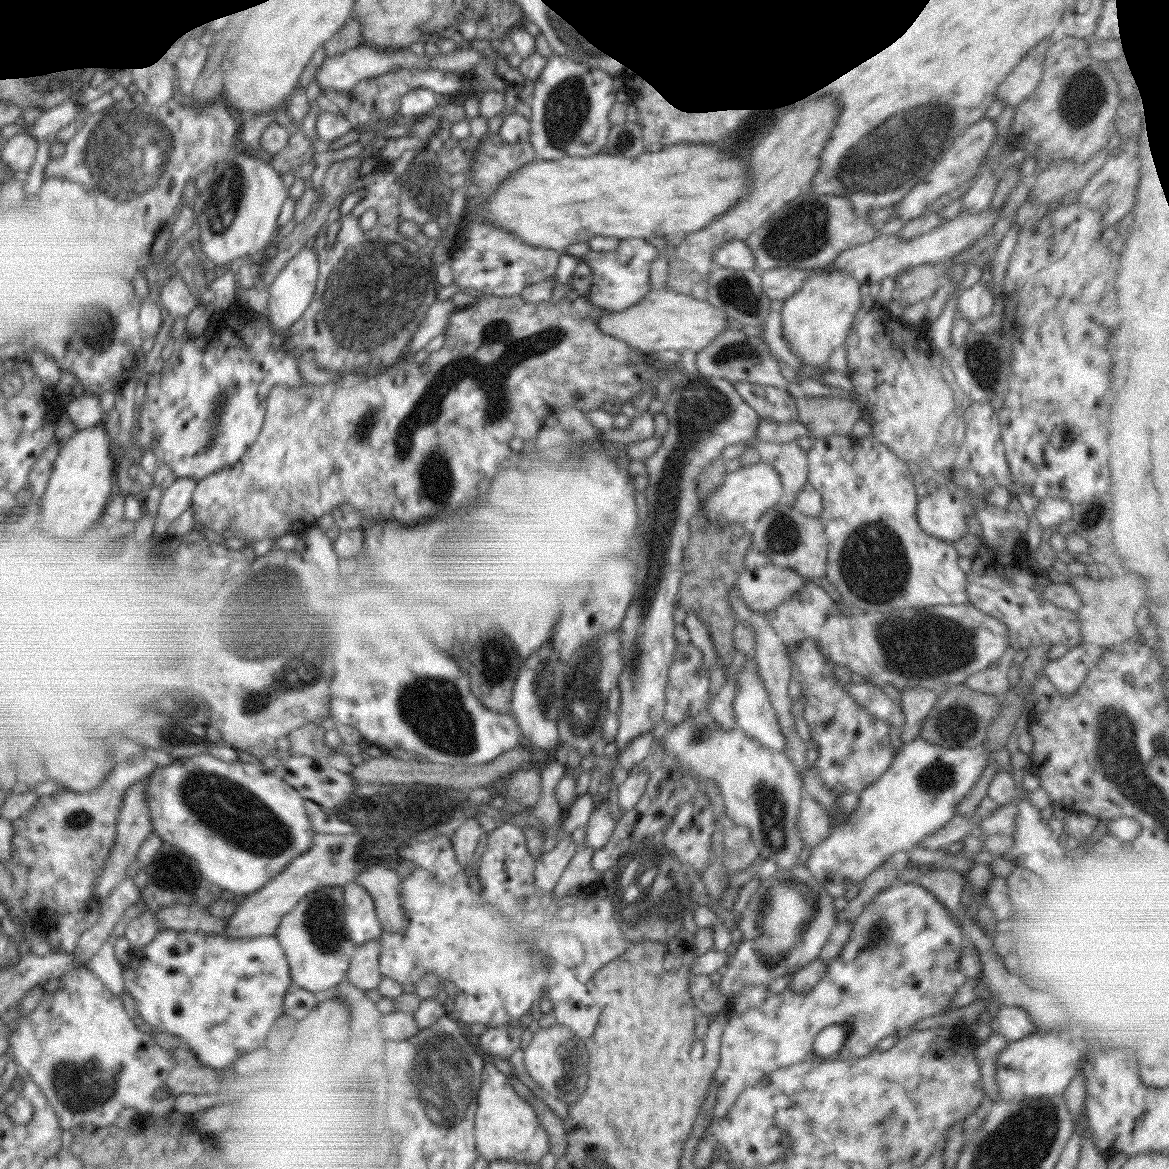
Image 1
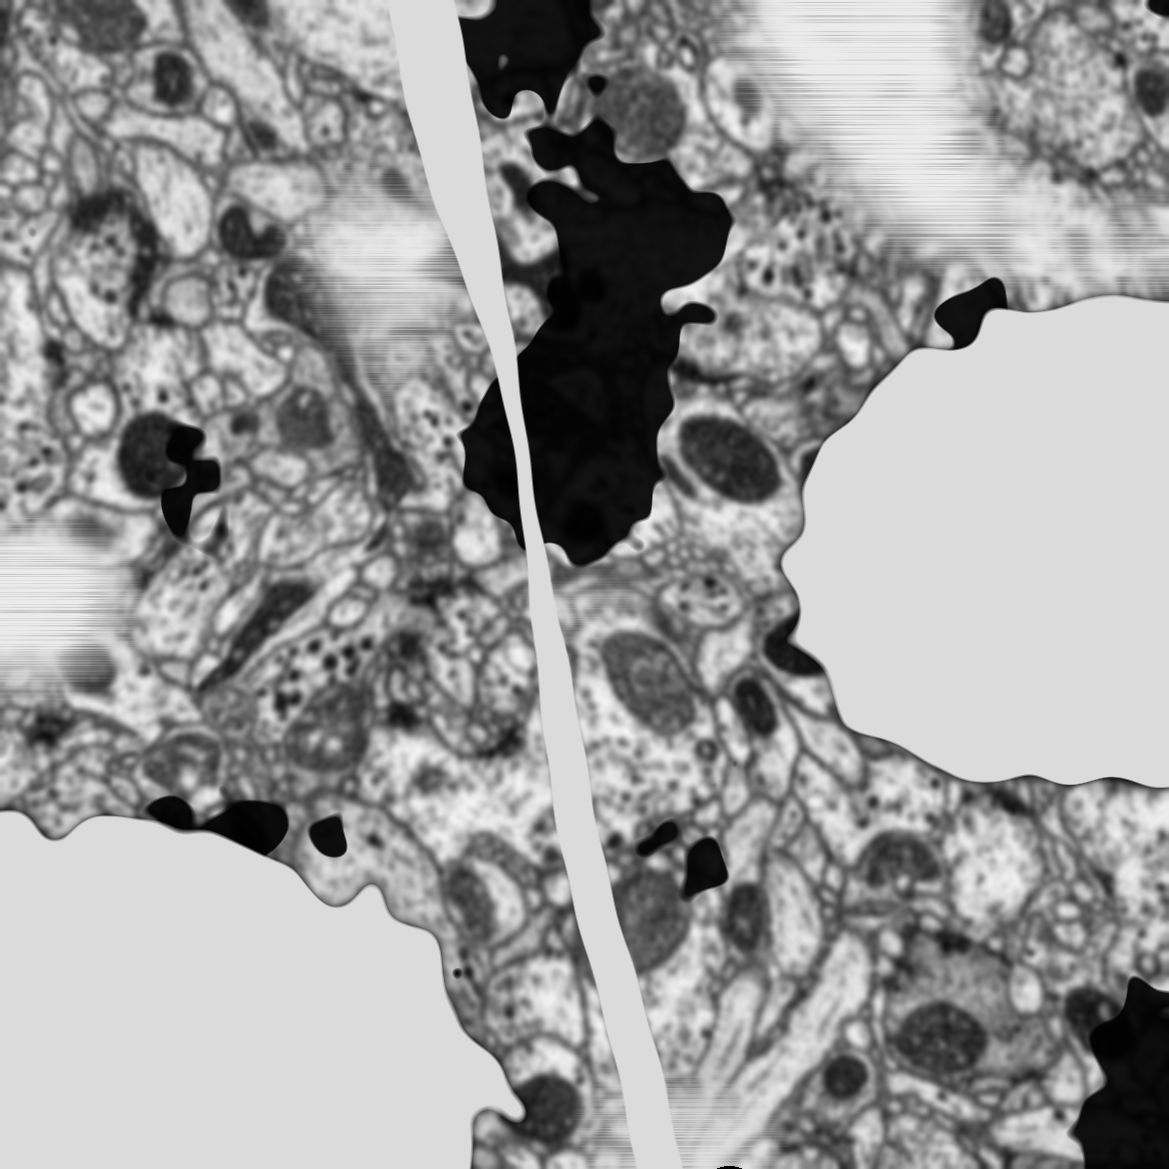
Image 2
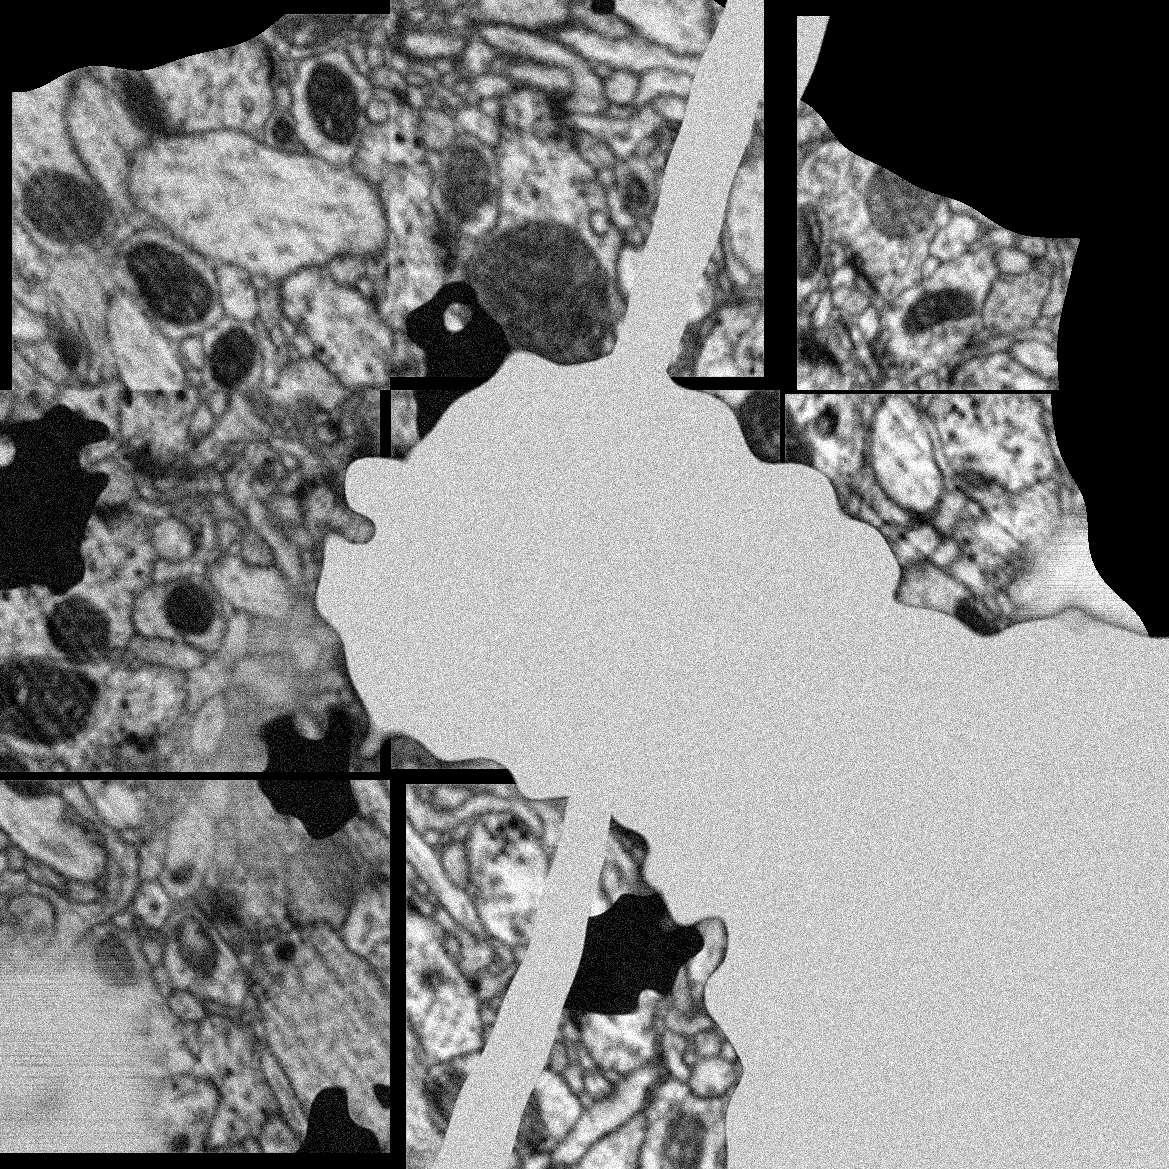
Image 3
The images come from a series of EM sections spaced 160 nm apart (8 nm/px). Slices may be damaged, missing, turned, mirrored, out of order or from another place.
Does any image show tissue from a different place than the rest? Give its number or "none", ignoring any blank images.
none

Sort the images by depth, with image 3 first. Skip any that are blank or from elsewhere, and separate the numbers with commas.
3, 1, 2

